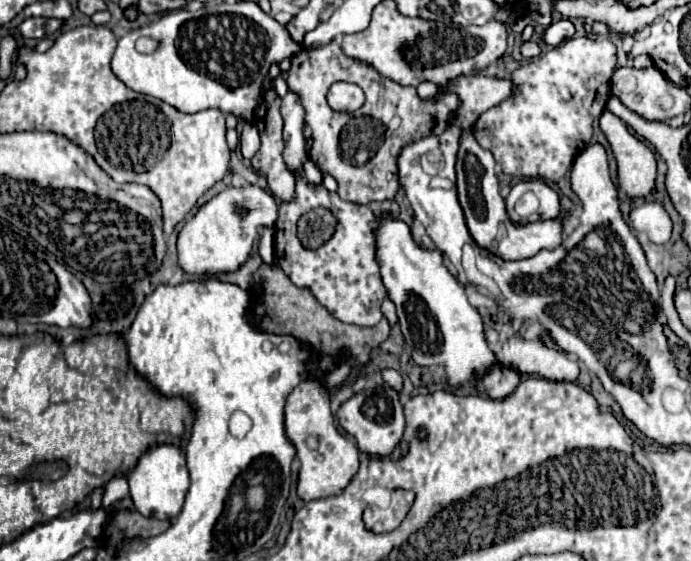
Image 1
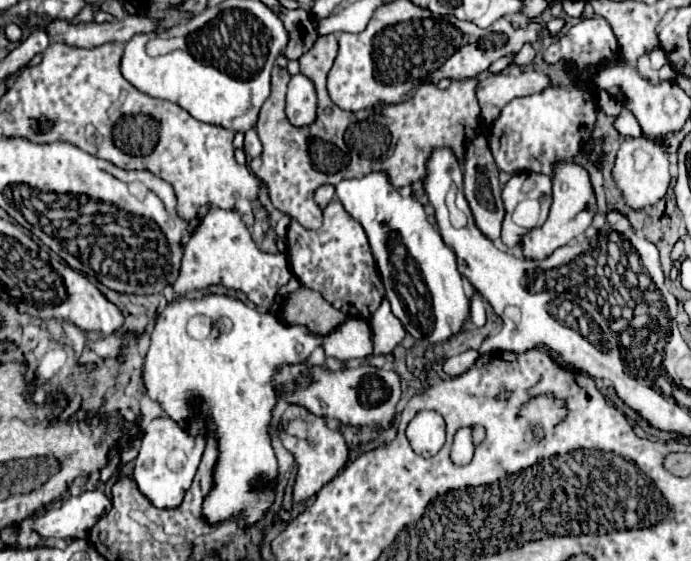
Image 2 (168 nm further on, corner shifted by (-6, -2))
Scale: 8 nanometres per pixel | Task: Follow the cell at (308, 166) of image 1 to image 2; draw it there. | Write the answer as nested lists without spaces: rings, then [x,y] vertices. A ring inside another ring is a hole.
[[[330,184],[320,186],[320,188],[316,190],[316,194],[314,194],[314,200],[316,200],[316,204],[318,204],[320,208],[326,208],[326,206],[332,202],[332,198],[334,198],[334,186],[330,186]]]

